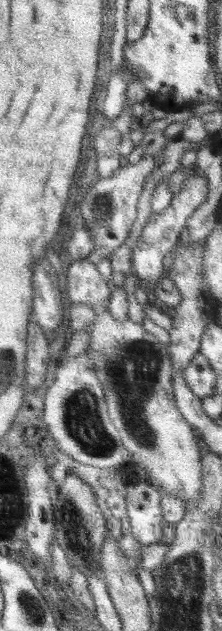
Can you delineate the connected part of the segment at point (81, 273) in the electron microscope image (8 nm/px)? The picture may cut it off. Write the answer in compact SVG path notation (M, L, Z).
M89 258L72 261L67 275L68 299L72 306L90 304L99 309L111 299L111 282L102 277Z

